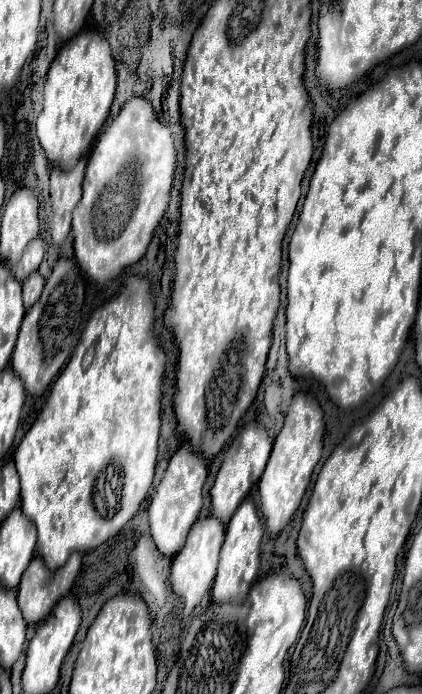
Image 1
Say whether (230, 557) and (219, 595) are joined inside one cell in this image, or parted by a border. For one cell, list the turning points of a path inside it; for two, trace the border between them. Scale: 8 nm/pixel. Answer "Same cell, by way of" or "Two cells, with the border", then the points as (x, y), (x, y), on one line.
Same cell, by way of (232, 576)

